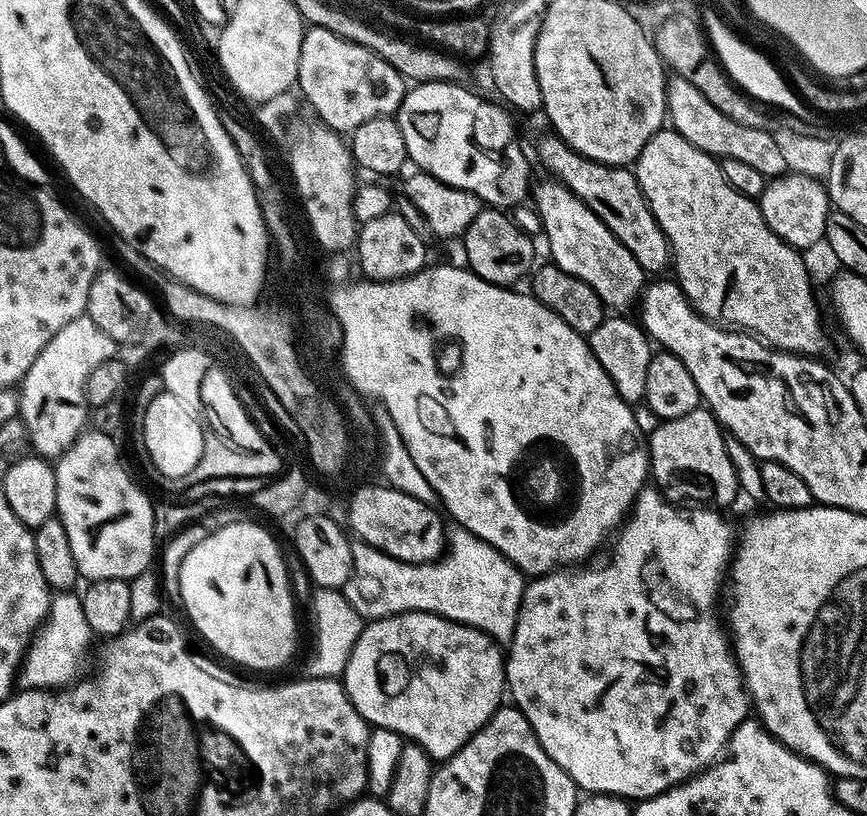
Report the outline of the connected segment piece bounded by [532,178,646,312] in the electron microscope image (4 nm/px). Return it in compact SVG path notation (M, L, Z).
M544 178L532 190L546 234L551 261L566 273L582 279L602 298L607 309L624 312L640 298L646 286L646 273L638 260L619 242L609 227L564 184Z

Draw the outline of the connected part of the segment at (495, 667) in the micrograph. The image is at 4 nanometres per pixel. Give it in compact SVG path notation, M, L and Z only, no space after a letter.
M402 612L398 616L383 616L380 620L373 620L361 627L358 642L344 667L342 683L350 702L358 710L358 714L368 721L369 725L394 730L399 736L404 737L405 741L422 746L422 750L426 750L426 754L434 762L443 762L449 760L454 754L458 754L458 750L462 750L462 746L466 746L466 742L470 742L470 738L474 734L478 734L478 730L482 730L482 726L486 726L486 722L496 713L496 709L501 707L503 700L500 699L503 696L505 699L506 696L505 659L506 656L501 645L482 630L460 624L457 620L447 620L444 616L435 616L429 612Z

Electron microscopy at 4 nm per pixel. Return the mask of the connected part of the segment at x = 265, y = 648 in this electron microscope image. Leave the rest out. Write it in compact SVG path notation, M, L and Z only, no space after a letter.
M243 518L240 521L236 521L230 525L222 525L217 527L215 530L209 531L209 534L206 538L202 538L202 542L198 542L198 546L194 546L194 550L190 550L190 554L186 554L186 558L182 558L182 570L180 571L180 599L179 603L181 605L184 604L184 608L188 611L188 616L192 619L192 624L197 628L198 631L201 632L202 635L205 636L206 639L209 640L210 643L213 644L214 647L217 648L218 651L221 652L222 655L225 656L228 660L233 660L236 664L245 664L248 668L280 668L284 663L287 662L288 659L292 656L292 651L296 648L296 608L292 605L292 588L288 585L288 568L284 565L284 556L280 553L280 548L276 545L276 540L271 536L270 533L267 532L266 529L263 528L260 524L251 524L248 518Z

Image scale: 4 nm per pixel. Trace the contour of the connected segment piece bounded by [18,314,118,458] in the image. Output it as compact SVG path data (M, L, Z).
M85 314L66 322L38 354L34 366L19 385L19 419L24 421L35 455L45 458L58 458L64 453L81 432L85 431L90 413L86 394L86 382L94 374L94 366L113 359L118 346L110 334L106 334L90 317Z

